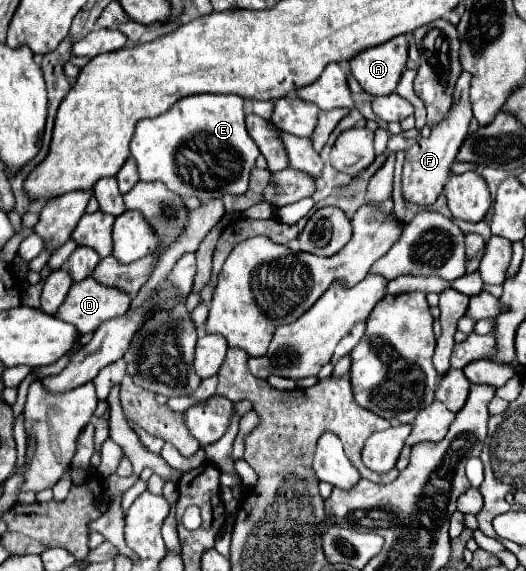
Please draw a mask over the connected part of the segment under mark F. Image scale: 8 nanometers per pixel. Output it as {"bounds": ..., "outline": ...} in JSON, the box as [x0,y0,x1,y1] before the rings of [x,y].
{"bounds":[402,71,472,205],"outline":[[[462,71],[456,81],[456,89],[454,89],[454,105],[446,113],[444,121],[438,121],[438,125],[432,127],[430,137],[420,137],[406,153],[404,173],[402,173],[402,195],[410,203],[420,203],[420,205],[434,203],[448,181],[450,165],[454,163],[454,157],[468,133],[468,123],[472,119],[472,107],[470,107],[470,99],[468,99],[470,81],[472,81],[472,75]]]}

